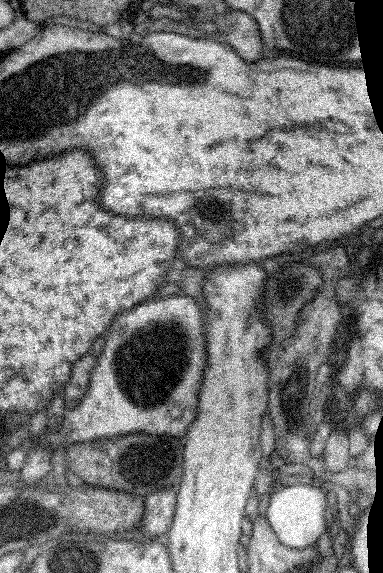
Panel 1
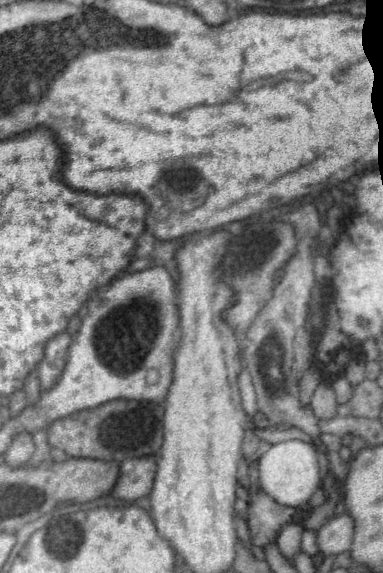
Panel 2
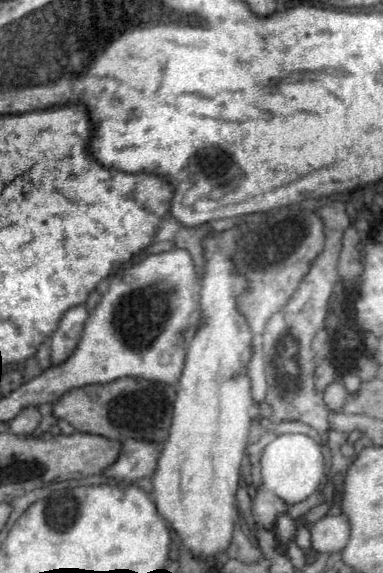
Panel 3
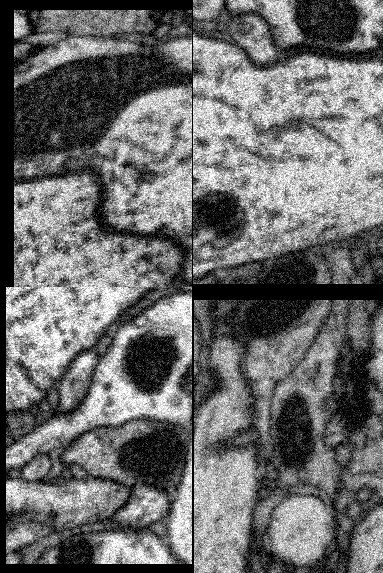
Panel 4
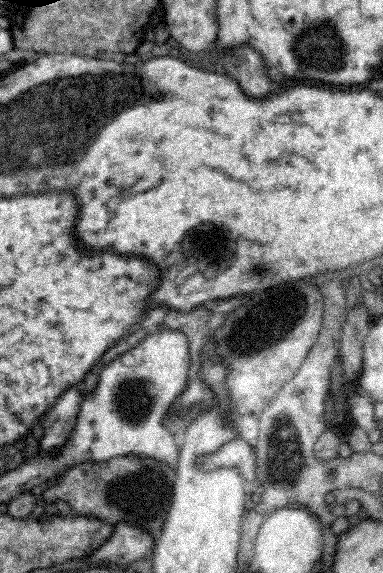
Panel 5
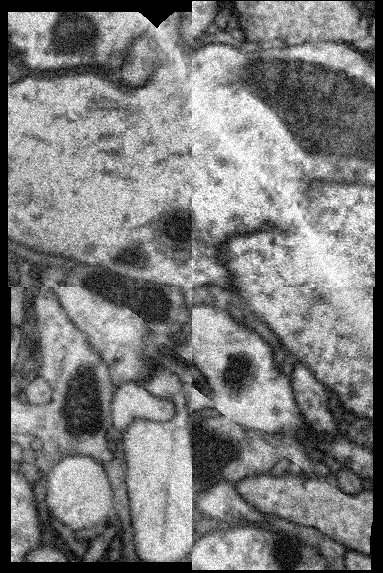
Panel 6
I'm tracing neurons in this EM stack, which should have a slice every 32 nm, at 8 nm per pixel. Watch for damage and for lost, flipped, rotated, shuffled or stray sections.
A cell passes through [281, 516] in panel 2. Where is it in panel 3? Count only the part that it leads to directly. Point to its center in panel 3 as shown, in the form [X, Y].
[266, 508]

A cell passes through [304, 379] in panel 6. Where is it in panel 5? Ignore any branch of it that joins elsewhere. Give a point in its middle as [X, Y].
[59, 424]

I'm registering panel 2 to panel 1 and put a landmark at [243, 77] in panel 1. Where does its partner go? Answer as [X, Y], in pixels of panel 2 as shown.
[207, 40]

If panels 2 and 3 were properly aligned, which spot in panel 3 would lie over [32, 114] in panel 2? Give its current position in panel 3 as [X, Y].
[70, 85]

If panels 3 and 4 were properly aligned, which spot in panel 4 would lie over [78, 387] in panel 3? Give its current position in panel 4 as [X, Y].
[90, 431]

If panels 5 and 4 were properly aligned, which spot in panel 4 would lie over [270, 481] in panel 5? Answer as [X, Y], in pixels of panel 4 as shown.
[282, 466]

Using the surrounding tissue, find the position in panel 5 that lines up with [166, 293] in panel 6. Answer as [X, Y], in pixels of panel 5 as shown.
[227, 329]

